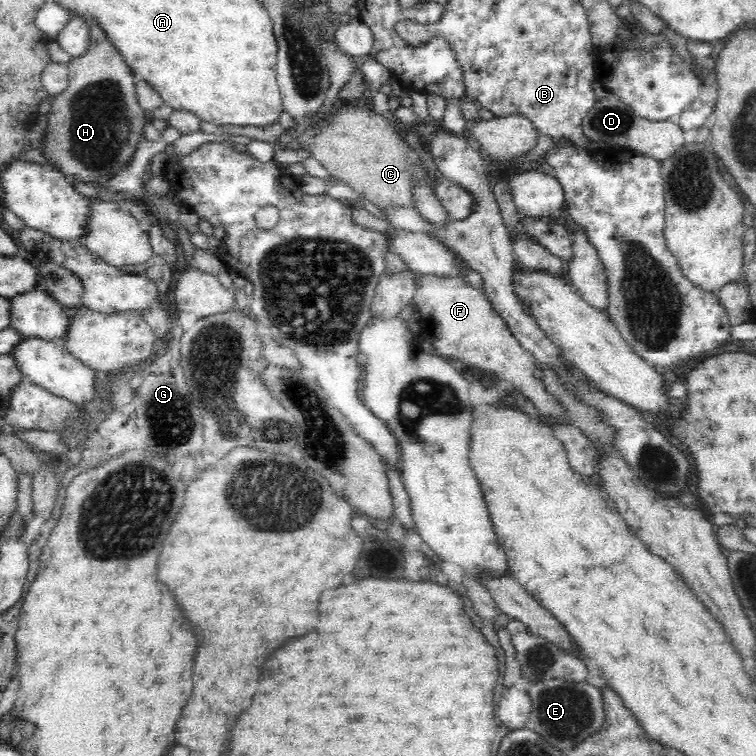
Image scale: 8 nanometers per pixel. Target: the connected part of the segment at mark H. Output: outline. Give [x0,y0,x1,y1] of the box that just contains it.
[42,20,148,183]

